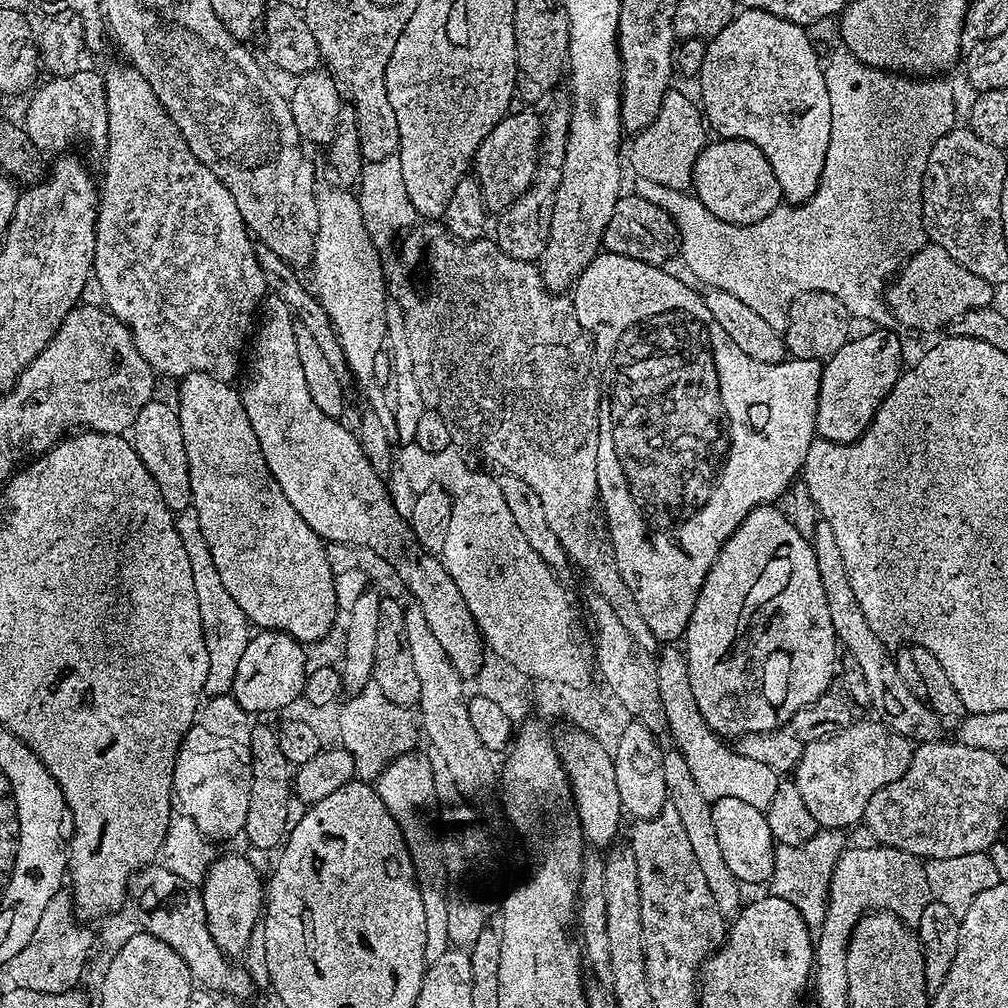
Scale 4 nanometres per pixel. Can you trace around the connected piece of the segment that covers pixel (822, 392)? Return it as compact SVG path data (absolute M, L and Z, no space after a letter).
M873 327L865 336L850 338L824 364L822 386L818 390L818 410L816 411L816 434L819 439L829 440L835 444L853 444L868 429L878 406L890 394L894 382L898 382L905 367L904 348L895 335L895 331Z

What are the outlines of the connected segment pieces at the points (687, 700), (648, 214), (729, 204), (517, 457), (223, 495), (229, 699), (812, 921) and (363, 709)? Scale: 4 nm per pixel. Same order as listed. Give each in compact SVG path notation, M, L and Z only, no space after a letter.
M664 646L656 656L658 670L658 688L664 706L664 720L672 734L675 751L686 758L686 766L690 766L690 774L698 785L702 798L714 801L718 798L739 798L742 802L750 802L750 806L767 810L781 777L770 766L757 762L754 758L746 758L746 754L738 754L735 747L728 748L723 739L712 731L705 718L695 704L694 694L690 690L690 670L688 658L676 646Z
M635 194L621 195L614 206L614 214L610 214L610 222L606 222L603 251L622 254L626 258L634 258L638 262L667 265L667 260L676 260L680 250L680 231L676 220L662 210L662 206L654 206L654 202L646 202L646 198Z
M716 138L713 141L713 144L712 141L705 143L696 159L691 191L714 218L722 218L722 222L731 224L753 224L781 207L778 178L758 146L745 140Z
M420 226L413 227L411 231L403 237L404 245L400 248L399 263L404 266L408 264L424 264L424 268L420 268L416 273L412 272L410 276L410 283L408 289L400 299L402 302L402 314L404 315L404 331L402 333L403 339L408 339L408 356L412 359L410 369L412 371L412 379L415 380L415 385L421 392L421 398L427 407L438 410L445 416L448 422L461 428L466 435L472 439L472 444L489 460L492 464L497 464L498 467L504 468L505 473L522 478L524 482L529 484L534 490L534 494L538 494L538 498L542 498L542 510L546 514L546 522L550 522L550 530L554 530L554 534L558 534L558 542L562 542L562 546L567 550L569 559L574 561L581 568L582 571L588 575L589 580L592 582L591 587L598 593L602 594L602 598L606 598L606 602L610 602L610 607L618 614L618 619L622 621L622 626L626 626L626 630L630 630L630 635L634 638L634 642L638 642L638 646L642 646L646 651L655 653L658 648L658 641L654 638L654 634L650 634L650 626L646 626L646 618L642 618L642 613L638 611L638 602L634 602L634 594L630 594L630 590L626 586L626 582L622 582L622 574L618 570L618 562L614 558L614 542L610 538L610 530L608 529L608 519L604 517L604 510L600 503L600 491L598 490L598 442L600 441L600 402L602 399L602 380L598 375L598 361L594 355L594 341L587 332L584 331L582 322L578 322L578 314L572 305L572 297L568 294L557 294L553 289L549 288L544 283L544 273L539 267L531 260L519 260L518 258L510 258L510 254L506 254L500 247L496 245L495 239L481 238L479 240L457 240L451 234L443 234L444 236L432 237L430 233L423 232Z
M191 372L190 375L183 377L180 384L180 404L178 411L182 424L182 438L185 439L186 455L189 459L190 490L192 491L191 507L196 509L198 514L198 526L202 530L202 538L210 546L210 558L214 558L214 566L218 566L218 575L222 578L222 586L226 586L226 591L234 597L234 602L242 606L242 614L246 614L249 625L257 629L276 629L285 632L294 639L299 640L304 646L310 646L315 640L320 640L332 628L332 623L336 620L336 578L330 570L328 561L328 549L325 541L320 539L320 535L290 506L290 498L282 494L282 486L274 478L270 466L266 466L266 458L262 454L262 446L254 434L254 426L250 426L250 418L246 418L246 410L242 406L242 398L239 391L233 387L229 381L219 380L213 376L207 376L205 372Z
M230 694L211 697L197 713L196 721L185 734L175 758L173 793L181 811L189 816L204 836L211 840L239 837L246 822L250 804L250 784L253 781L250 738L253 723L251 715L242 709Z
M821 829L816 834L812 835L810 838L806 840L806 842L798 843L796 846L788 846L786 844L776 844L775 852L774 852L774 860L770 862L770 868L772 864L772 888L771 891L773 895L786 898L787 901L790 901L792 905L802 914L803 920L807 924L808 931L815 938L819 936L820 930L822 928L822 924L825 922L825 908L828 905L828 894L829 894L829 882L832 880L833 876L833 868L837 864L837 859L840 857L840 853L844 851L846 847L846 841L844 841L845 833L840 831L839 829Z
M369 682L358 692L347 697L349 700L340 708L340 740L339 743L348 749L356 759L356 776L365 782L375 781L382 774L384 767L394 758L413 751L417 747L416 732L418 736L418 720L411 707L391 700L374 682Z

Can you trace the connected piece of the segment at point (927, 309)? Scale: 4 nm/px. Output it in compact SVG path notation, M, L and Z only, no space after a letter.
M928 242L901 264L900 271L892 277L886 289L886 299L897 325L905 324L916 332L932 332L954 322L954 318L966 314L966 310L989 307L993 303L992 292L994 286L986 282L986 278L970 274L970 270L954 262L942 246Z

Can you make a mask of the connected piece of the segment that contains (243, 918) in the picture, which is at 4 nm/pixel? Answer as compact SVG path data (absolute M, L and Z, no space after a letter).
M217 855L204 878L202 895L206 906L206 922L214 942L229 957L239 957L239 952L247 953L254 940L252 931L255 928L257 931L266 904L266 884L263 879L260 881L259 870L244 856Z

